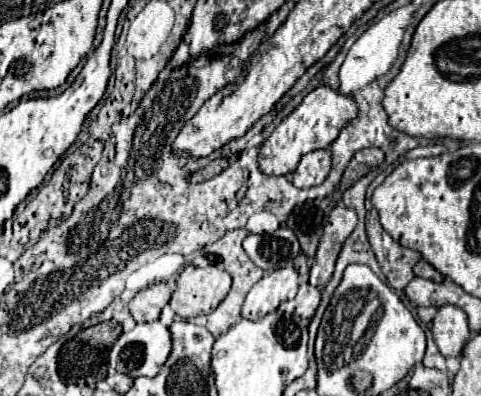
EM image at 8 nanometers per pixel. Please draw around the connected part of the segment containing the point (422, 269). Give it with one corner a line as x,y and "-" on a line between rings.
418,261
416,263
416,267
414,267
414,273
416,273
416,277
424,277
424,279
432,279
432,281
436,281
436,283
442,283
444,281
444,277
428,263
428,261

